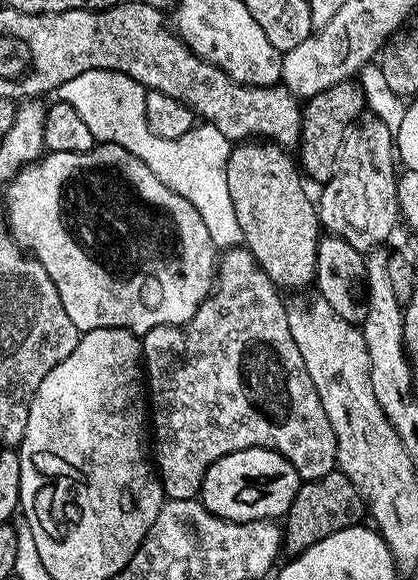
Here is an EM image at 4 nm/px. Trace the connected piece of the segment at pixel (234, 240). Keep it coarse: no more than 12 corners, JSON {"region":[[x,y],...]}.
{"region":[[77,74],[58,99],[96,141],[129,150],[201,214],[216,249],[243,244],[232,141],[206,122],[176,140],[125,74]]}

